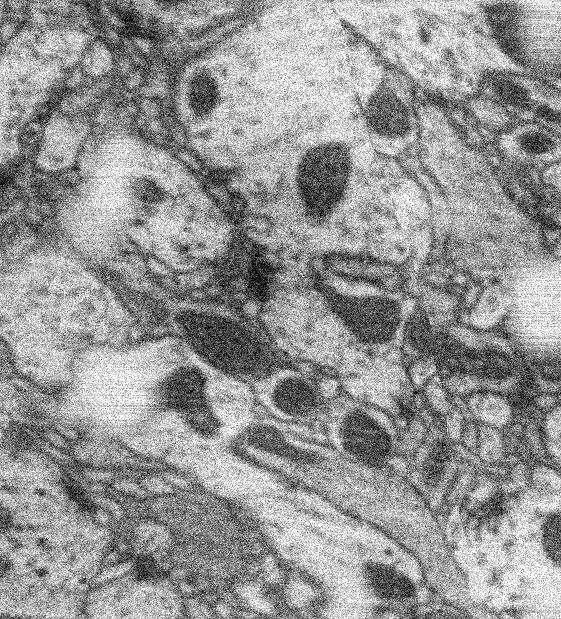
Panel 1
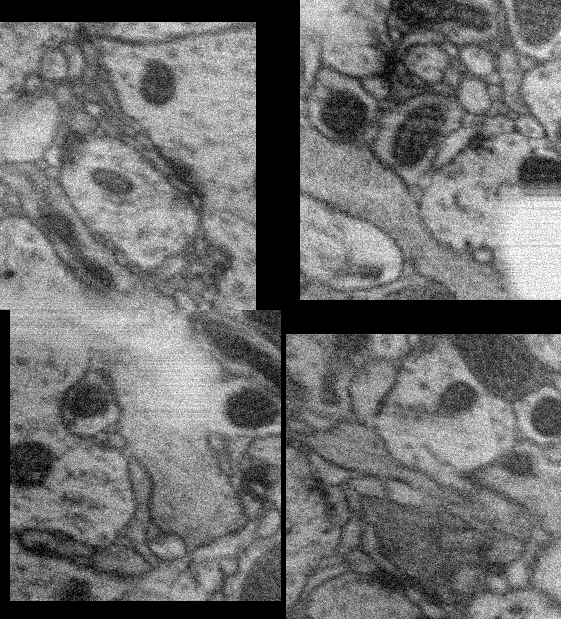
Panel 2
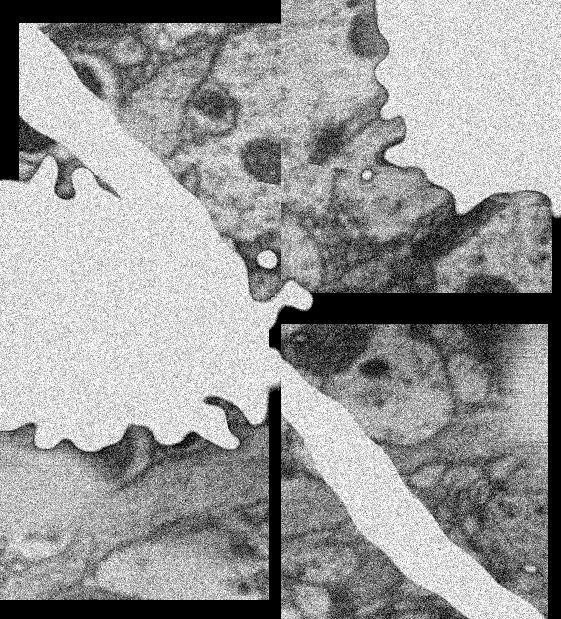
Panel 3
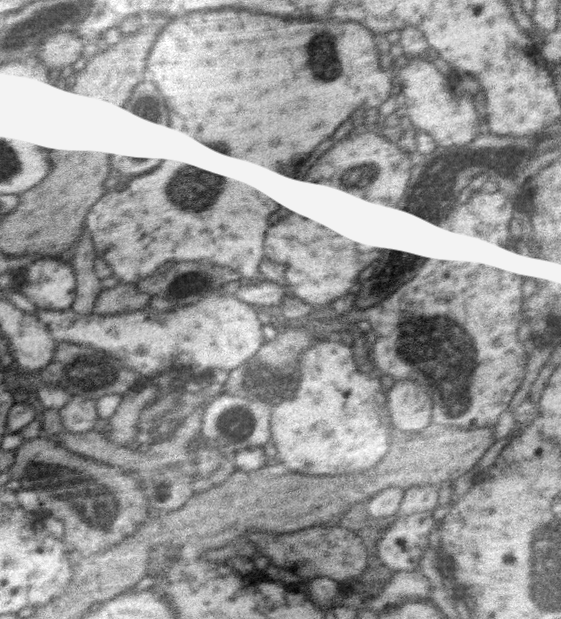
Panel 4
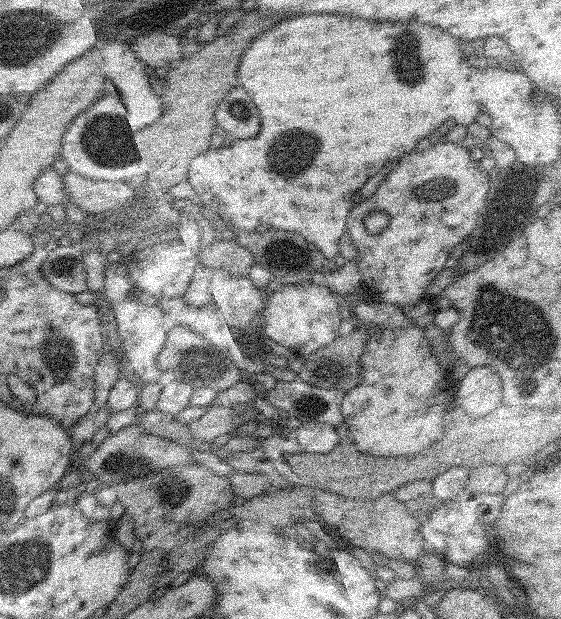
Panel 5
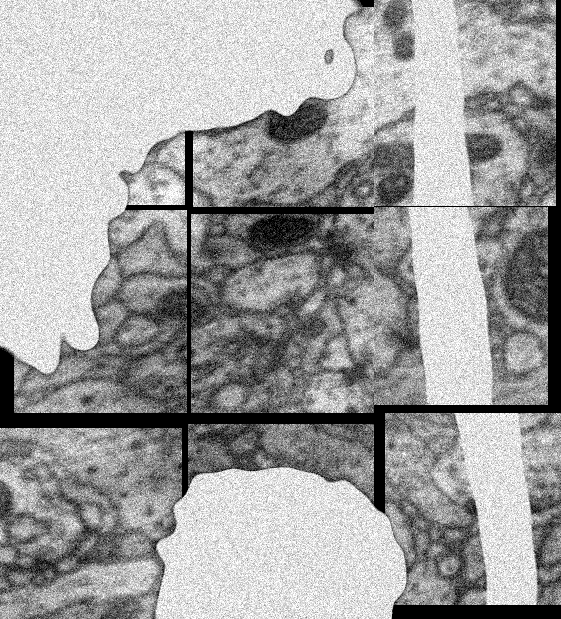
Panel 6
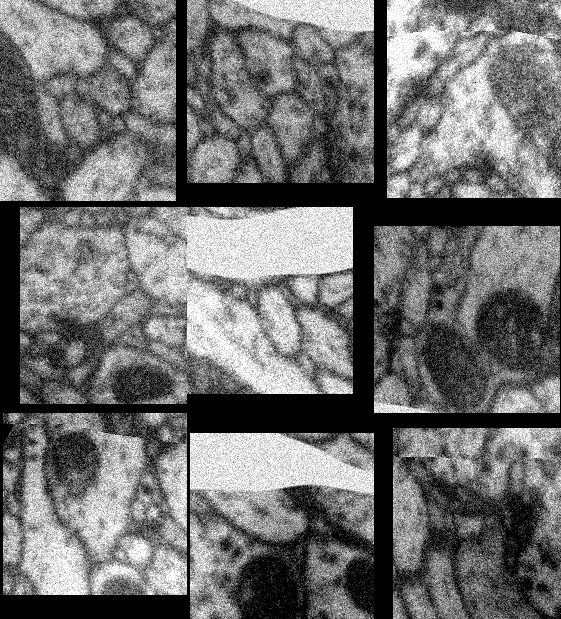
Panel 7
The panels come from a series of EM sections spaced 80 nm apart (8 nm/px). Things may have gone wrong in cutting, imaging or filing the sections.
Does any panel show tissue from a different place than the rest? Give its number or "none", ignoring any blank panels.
7

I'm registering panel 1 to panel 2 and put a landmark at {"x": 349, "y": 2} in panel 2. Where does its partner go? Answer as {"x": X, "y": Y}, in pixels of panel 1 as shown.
{"x": 362, "y": 338}

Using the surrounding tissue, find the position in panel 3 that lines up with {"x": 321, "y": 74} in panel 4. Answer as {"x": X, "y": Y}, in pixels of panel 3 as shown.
{"x": 367, "y": 47}

